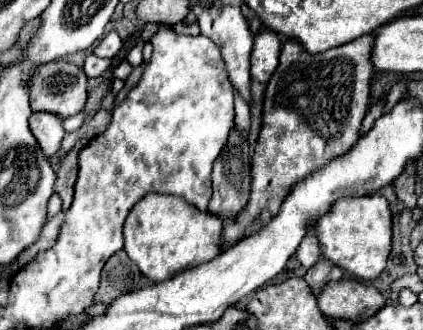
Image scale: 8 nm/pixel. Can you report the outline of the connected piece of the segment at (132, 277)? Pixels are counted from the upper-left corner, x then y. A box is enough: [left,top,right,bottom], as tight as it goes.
[94,250,142,304]

